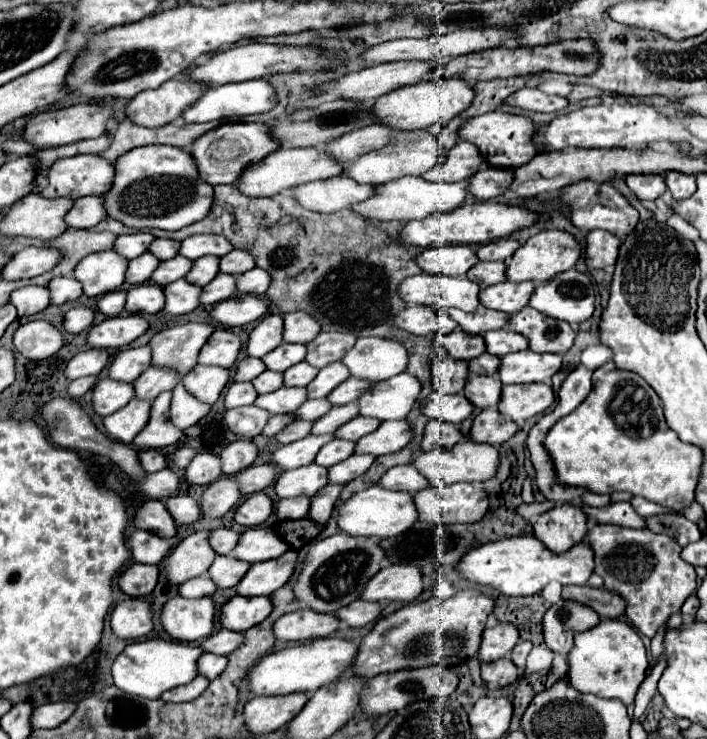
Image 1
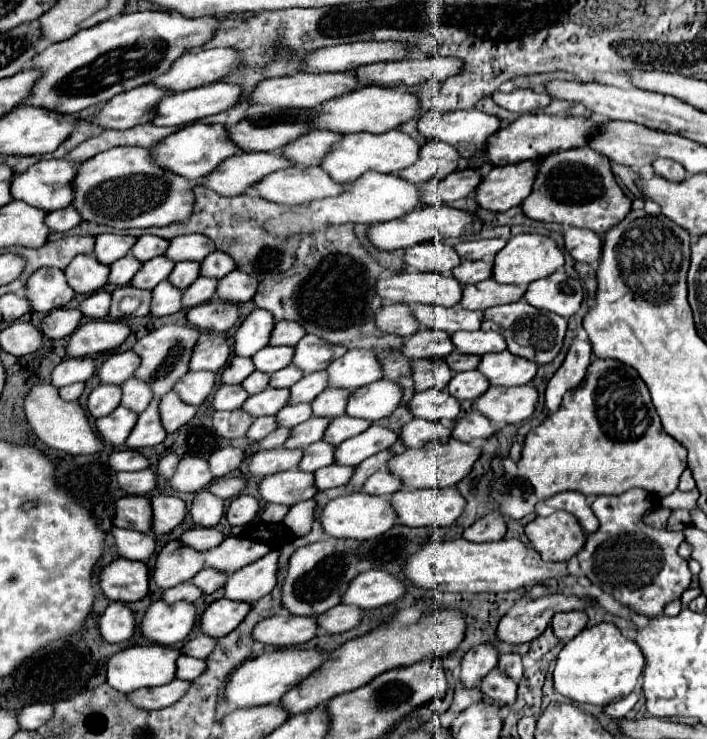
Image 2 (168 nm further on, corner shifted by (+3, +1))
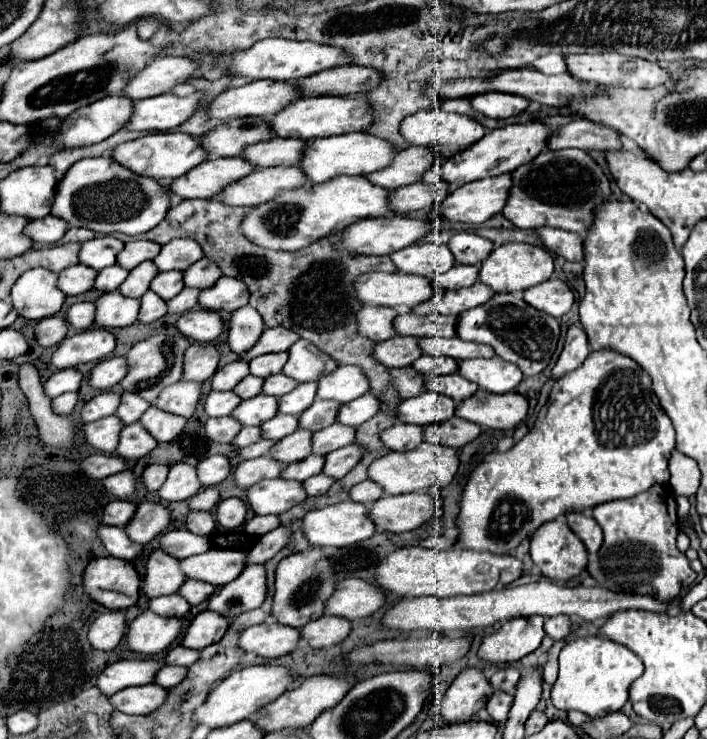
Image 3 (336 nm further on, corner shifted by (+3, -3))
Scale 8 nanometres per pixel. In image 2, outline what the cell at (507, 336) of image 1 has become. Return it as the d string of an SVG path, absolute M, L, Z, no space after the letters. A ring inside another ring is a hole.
M454 332L450 336L452 344L462 354L476 354L484 356L488 352L502 352L506 350L506 342L498 332Z

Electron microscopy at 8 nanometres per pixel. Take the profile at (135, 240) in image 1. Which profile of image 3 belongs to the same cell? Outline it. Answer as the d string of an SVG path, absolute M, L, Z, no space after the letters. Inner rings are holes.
M112 236L94 238L94 240L82 244L80 262L100 272L102 268L116 264L116 256L122 252L122 248L124 248L124 242L120 242Z

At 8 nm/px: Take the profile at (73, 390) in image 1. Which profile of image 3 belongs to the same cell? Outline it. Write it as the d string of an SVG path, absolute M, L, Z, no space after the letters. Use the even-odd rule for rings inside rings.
M66 392L66 394L52 400L52 408L58 414L70 414L76 406L76 400L78 400L78 392Z

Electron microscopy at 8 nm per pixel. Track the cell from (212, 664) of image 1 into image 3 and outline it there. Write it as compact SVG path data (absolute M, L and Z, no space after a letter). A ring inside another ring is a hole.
M164 666L164 668L160 668L154 682L160 684L162 688L170 690L170 688L178 686L186 678L186 672L188 672L188 668L184 668L184 666Z

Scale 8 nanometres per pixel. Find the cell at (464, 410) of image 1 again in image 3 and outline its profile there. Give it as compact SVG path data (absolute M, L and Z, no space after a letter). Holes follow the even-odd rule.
M426 390L420 396L408 398L400 404L398 420L406 424L430 426L430 424L450 420L454 412L456 412L456 402L452 398Z

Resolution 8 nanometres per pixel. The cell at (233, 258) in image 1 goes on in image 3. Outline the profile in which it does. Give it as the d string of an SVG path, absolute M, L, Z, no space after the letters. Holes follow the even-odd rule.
M204 256L202 260L198 260L196 264L192 264L186 272L184 272L184 284L190 288L210 288L218 278L222 276L222 270L218 268L218 264Z

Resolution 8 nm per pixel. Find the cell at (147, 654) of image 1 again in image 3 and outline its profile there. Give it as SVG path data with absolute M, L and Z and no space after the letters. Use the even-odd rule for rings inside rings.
M142 658L118 660L100 674L98 688L102 692L106 692L106 696L112 696L130 686L146 686L146 684L154 682L154 678L162 666L164 666L164 662L142 660Z

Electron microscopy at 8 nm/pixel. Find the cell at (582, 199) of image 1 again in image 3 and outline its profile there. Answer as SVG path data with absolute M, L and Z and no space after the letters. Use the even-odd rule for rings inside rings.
M550 150L512 172L514 188L502 214L518 228L560 228L586 236L594 224L594 210L612 196L610 180L598 162L582 150Z

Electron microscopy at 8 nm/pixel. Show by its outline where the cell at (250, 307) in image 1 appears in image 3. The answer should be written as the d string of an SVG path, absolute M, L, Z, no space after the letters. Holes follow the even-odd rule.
M190 310L178 318L178 330L182 336L196 342L212 342L222 334L222 316L214 310Z

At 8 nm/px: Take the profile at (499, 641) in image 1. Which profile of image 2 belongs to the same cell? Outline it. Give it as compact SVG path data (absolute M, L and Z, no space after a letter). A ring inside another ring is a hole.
M480 644L468 650L462 658L460 684L464 688L476 688L478 682L498 664L498 652L492 644Z

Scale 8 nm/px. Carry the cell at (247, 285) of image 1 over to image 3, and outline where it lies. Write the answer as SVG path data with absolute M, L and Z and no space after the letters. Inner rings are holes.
M222 276L218 282L200 292L200 306L206 310L226 310L234 312L248 304L248 288L240 278Z

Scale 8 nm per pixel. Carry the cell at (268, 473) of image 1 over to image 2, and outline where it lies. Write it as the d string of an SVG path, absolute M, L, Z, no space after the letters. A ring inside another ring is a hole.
M220 478L220 480L214 480L208 490L214 494L214 496L220 496L222 500L228 500L228 498L234 498L240 494L240 490L244 488L244 480L242 478Z

